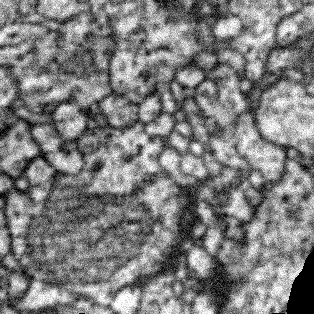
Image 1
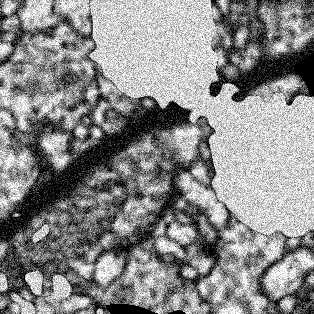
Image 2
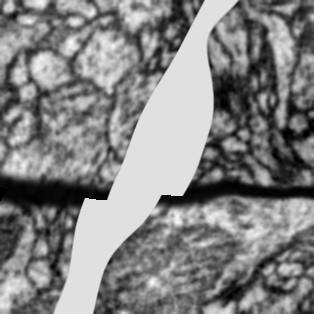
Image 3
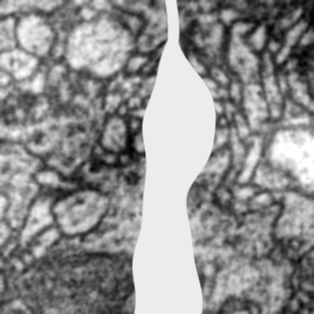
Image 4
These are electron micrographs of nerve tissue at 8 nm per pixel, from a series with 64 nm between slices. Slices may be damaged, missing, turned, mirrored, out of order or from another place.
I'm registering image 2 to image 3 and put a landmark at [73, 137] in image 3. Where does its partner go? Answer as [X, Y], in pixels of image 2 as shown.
[51, 72]

